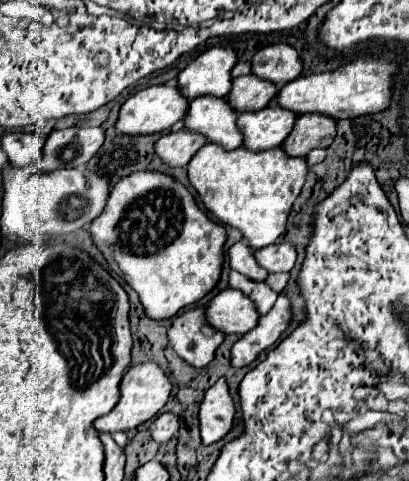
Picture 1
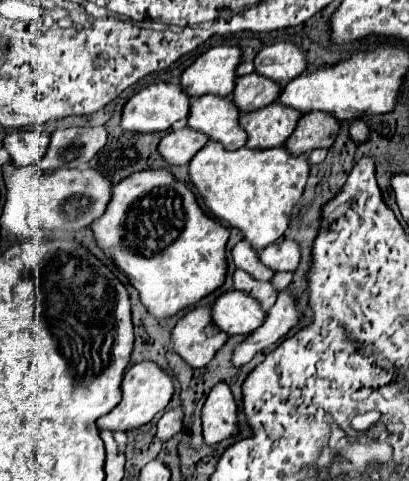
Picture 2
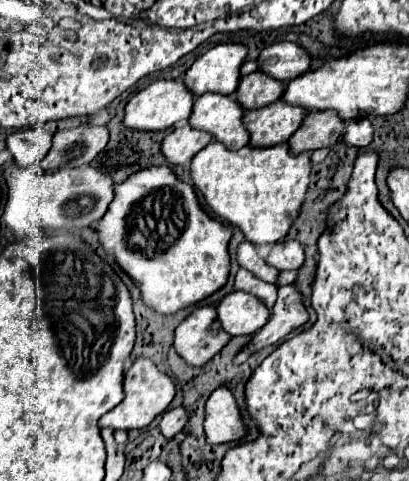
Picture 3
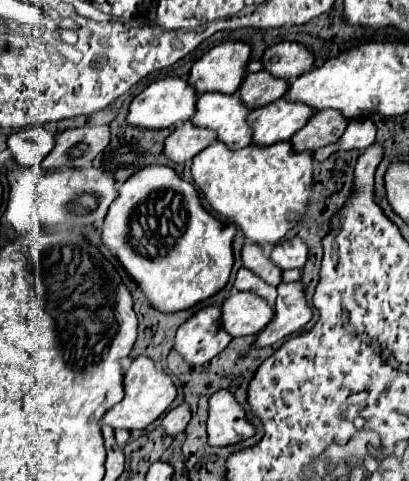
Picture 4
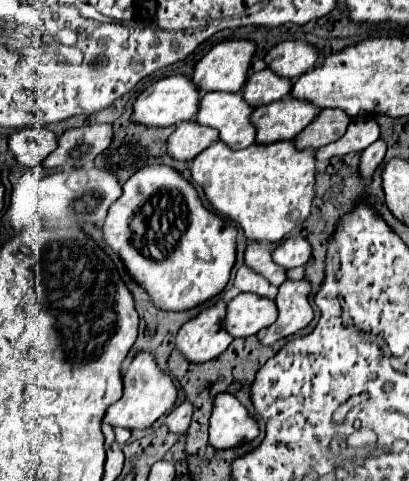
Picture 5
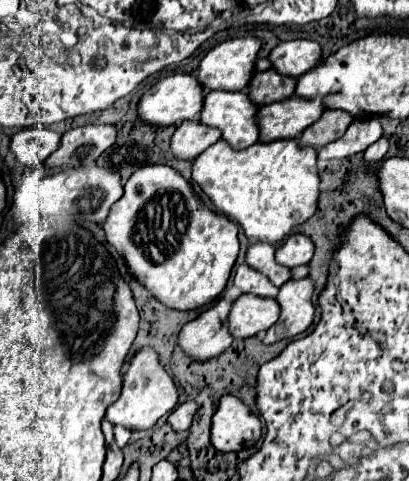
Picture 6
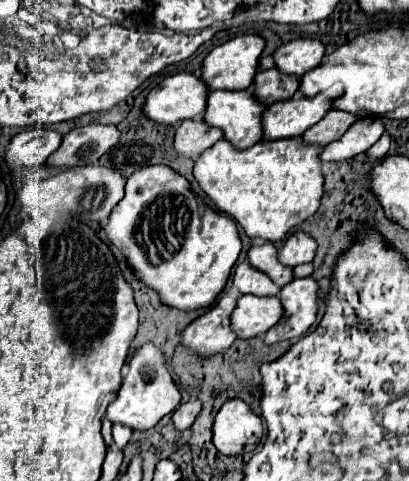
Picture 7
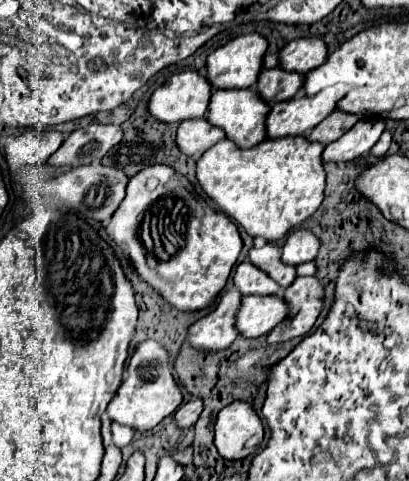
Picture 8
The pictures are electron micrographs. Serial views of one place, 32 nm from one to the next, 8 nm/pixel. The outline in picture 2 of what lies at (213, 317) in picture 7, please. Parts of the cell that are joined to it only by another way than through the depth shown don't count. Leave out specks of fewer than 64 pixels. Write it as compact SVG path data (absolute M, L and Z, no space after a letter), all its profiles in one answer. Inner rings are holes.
M210 306L190 310L172 330L172 348L192 368L202 368L226 344L228 334L212 324Z

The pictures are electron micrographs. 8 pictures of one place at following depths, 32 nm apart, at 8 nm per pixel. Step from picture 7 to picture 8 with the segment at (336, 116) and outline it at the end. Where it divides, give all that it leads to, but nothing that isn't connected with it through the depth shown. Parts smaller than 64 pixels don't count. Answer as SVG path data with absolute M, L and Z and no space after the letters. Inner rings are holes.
M334 110L326 120L322 120L308 134L308 140L320 142L320 144L326 146L326 144L338 140L342 134L346 134L358 120L360 120L360 116L356 116L356 114L348 114L348 112L342 112L342 110Z

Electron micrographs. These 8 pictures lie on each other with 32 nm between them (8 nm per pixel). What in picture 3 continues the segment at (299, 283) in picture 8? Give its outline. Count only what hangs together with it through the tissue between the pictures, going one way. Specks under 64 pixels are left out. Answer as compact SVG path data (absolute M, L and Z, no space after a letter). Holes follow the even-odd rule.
M294 284L278 286L278 300L272 308L272 316L268 324L264 324L256 334L254 340L248 344L248 348L240 350L236 356L236 364L242 364L248 360L248 356L256 350L262 350L264 346L276 344L284 336L288 336L292 330L300 328L308 322L308 310L302 302L302 294Z

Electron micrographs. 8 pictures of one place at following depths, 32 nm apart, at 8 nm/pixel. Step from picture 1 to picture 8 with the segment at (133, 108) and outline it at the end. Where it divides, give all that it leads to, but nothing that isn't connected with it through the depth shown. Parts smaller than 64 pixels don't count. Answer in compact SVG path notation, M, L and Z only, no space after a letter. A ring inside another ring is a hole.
M194 70L174 74L170 80L166 80L160 88L154 90L150 98L150 114L160 122L182 122L188 118L204 118L208 112L212 96L212 84L208 84L208 78L204 74L198 74Z

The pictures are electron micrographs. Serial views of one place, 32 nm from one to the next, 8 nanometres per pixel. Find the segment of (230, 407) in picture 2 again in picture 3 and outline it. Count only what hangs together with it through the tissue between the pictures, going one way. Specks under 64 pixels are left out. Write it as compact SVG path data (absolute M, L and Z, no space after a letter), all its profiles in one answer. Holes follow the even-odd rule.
M226 386L214 390L206 402L206 440L208 444L238 442L248 434L242 412Z

